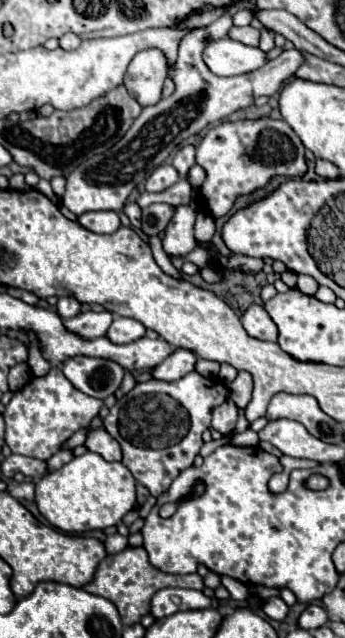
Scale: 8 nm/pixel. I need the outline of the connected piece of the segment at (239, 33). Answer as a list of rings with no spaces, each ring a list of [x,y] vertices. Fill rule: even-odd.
[[[250,25],[248,27],[232,27],[230,33],[228,33],[228,37],[234,39],[234,41],[240,41],[240,43],[256,47],[258,41],[260,41],[260,31],[254,29],[254,27],[250,27]]]

